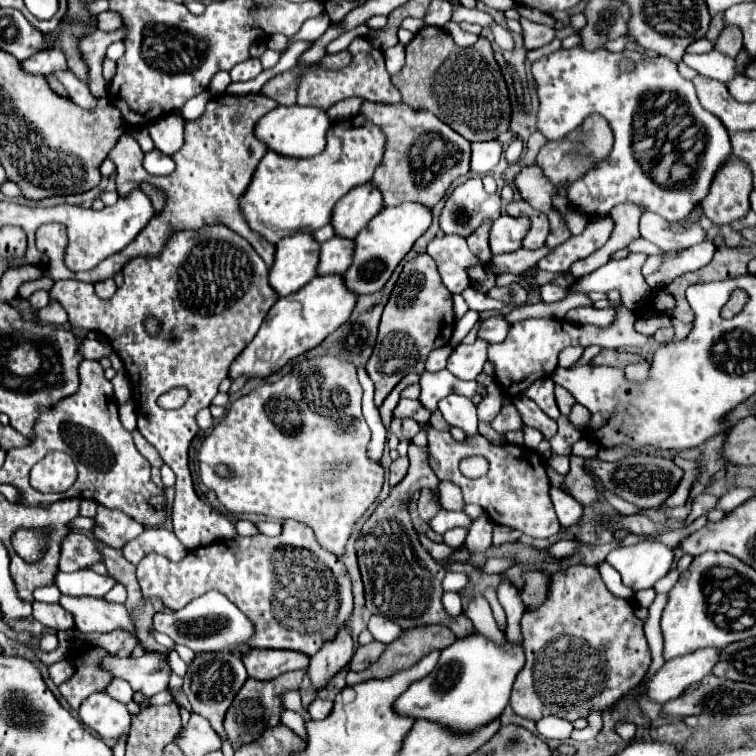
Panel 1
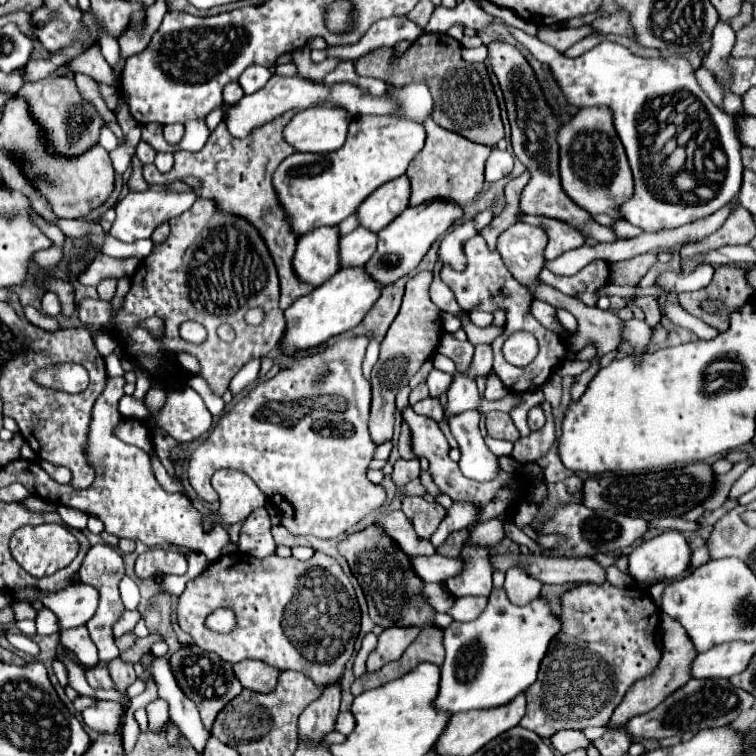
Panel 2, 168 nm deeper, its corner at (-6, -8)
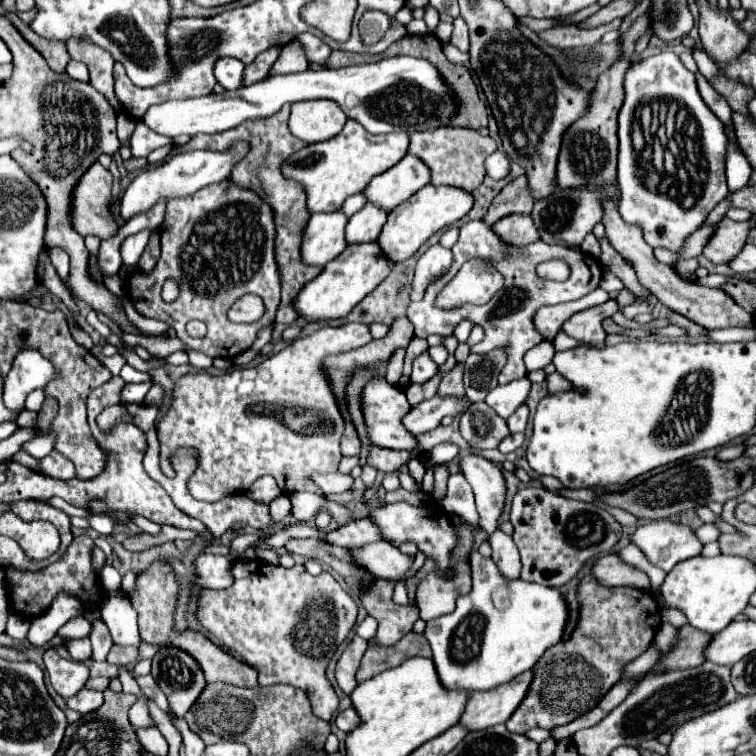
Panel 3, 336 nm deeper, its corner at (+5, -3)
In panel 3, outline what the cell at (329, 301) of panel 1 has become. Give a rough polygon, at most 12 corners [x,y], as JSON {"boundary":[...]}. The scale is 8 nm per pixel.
{"boundary":[[376,242],[348,246],[300,290],[306,322],[344,318],[388,274]]}

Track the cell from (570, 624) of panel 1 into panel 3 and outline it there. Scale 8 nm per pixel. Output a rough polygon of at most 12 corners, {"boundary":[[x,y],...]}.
{"boundary":[[576,588],[580,618],[536,662],[506,728],[598,706],[660,626],[636,588]]}

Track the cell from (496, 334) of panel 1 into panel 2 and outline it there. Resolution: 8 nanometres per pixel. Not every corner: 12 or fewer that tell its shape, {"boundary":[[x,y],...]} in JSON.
{"boundary":[[477,345],[469,379],[485,377],[491,371],[493,353],[489,345]]}

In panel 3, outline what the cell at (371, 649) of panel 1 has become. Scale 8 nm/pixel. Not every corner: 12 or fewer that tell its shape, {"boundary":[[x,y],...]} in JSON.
{"boundary":[[394,582],[364,594],[378,620],[368,646],[394,646],[420,618],[416,604],[392,602]]}

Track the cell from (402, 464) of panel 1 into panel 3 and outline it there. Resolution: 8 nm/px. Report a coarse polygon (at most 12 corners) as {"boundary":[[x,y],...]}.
{"boundary":[[372,446],[368,464],[386,474],[400,472],[410,454]]}

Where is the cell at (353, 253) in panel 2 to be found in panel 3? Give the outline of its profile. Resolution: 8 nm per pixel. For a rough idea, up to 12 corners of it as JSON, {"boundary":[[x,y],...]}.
{"boundary":[[366,204],[346,224],[346,244],[374,242],[388,212]]}

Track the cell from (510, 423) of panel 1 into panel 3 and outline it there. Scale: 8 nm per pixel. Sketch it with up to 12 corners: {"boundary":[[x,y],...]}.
{"boundary":[[486,402],[472,404],[460,432],[476,448],[498,448],[510,434]]}

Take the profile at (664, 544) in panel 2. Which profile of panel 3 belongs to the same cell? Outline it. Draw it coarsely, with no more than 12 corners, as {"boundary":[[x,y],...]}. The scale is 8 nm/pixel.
{"boundary":[[670,520],[638,526],[630,542],[670,572],[702,550],[694,530]]}

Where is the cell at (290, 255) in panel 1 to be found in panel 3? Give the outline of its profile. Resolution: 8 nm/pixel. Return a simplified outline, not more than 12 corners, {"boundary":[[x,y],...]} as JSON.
{"boundary":[[342,212],[312,214],[300,256],[326,266],[344,248]]}

